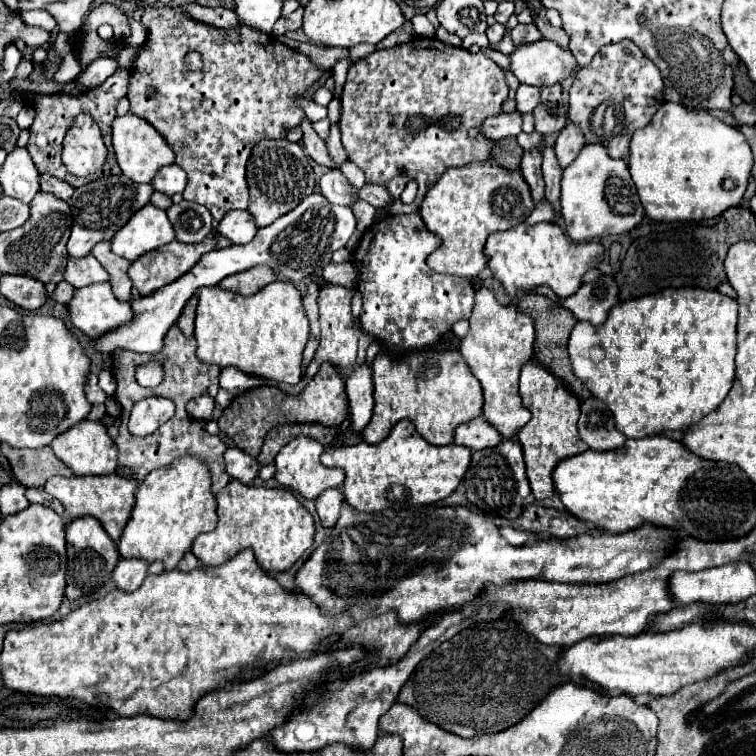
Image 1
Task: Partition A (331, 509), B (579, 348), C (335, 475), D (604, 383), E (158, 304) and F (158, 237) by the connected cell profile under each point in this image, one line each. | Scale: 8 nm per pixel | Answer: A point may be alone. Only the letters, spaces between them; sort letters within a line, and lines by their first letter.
A
B D
C
E
F

